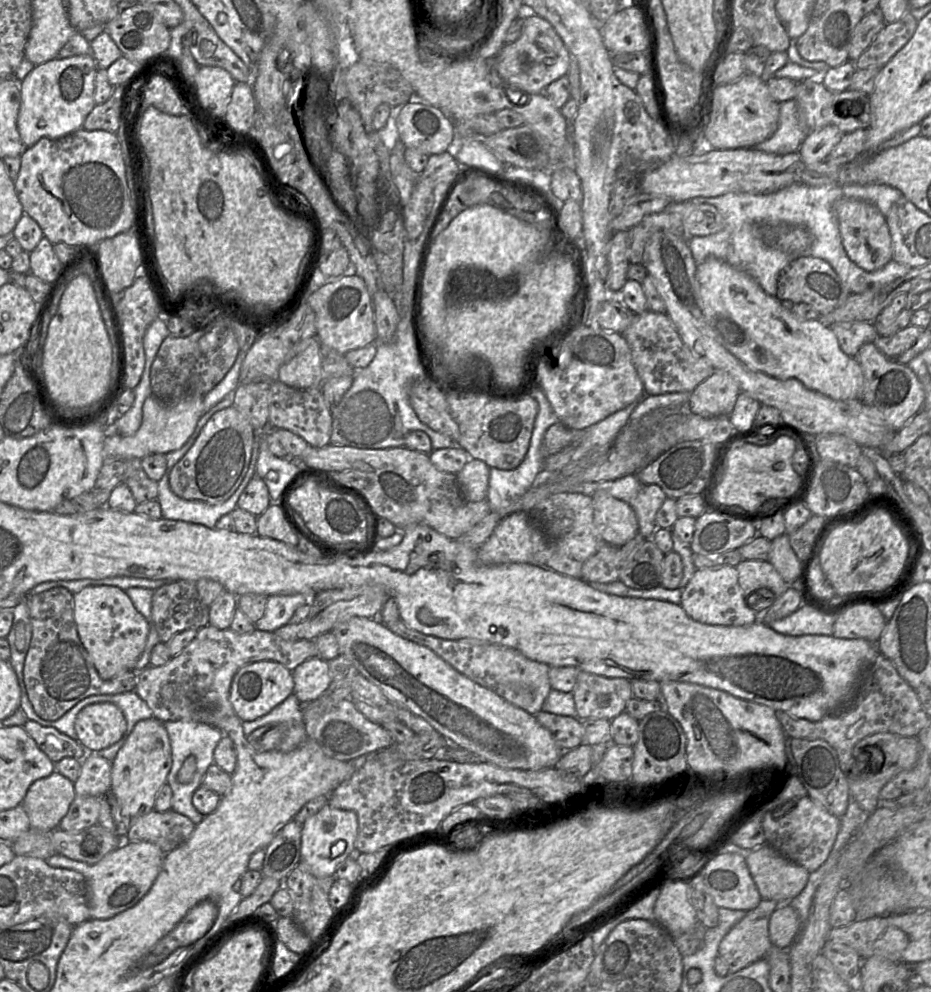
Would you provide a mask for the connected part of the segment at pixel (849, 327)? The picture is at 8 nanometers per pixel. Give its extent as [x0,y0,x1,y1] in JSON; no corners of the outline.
[830,322,879,357]

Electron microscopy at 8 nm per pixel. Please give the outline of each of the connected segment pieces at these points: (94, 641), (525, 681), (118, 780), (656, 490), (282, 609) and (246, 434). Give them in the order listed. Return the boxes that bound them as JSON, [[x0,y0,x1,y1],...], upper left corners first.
[[73,586,149,680],[386,620,552,715],[110,717,171,819],[630,484,667,538],[255,595,311,632],[169,406,255,504]]

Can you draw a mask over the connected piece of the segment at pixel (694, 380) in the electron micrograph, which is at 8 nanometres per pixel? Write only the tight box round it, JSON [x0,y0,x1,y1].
[622,310,715,395]

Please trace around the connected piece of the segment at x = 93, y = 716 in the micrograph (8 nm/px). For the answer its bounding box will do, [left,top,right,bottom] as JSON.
[75,703,127,751]

